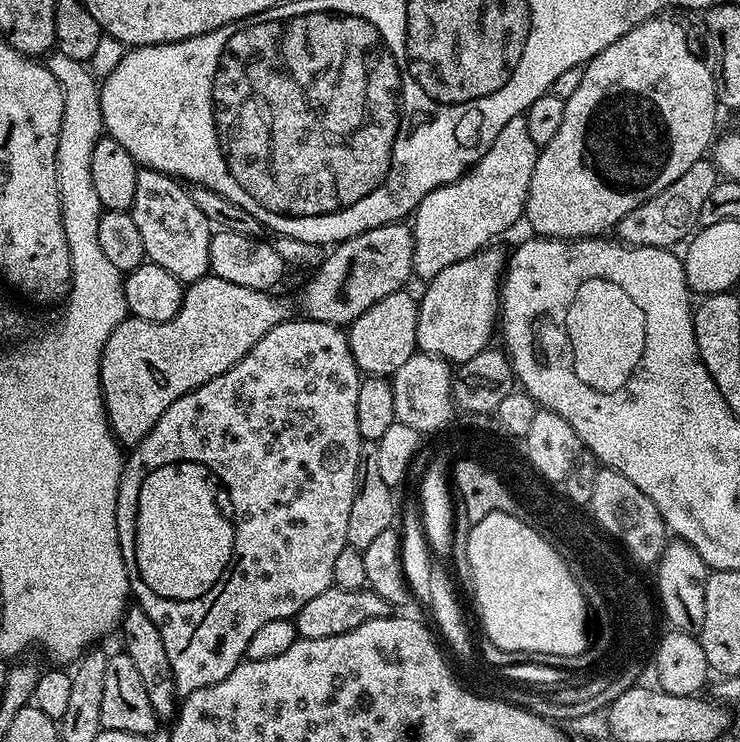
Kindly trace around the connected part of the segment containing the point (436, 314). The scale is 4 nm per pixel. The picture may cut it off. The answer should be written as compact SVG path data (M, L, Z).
M489 246L483 248L482 251L476 252L470 258L462 258L462 262L454 262L454 266L446 266L446 270L442 270L436 277L427 281L424 292L424 297L419 297L418 303L420 305L420 313L418 314L418 330L416 331L416 347L419 351L430 354L431 356L441 356L453 366L459 366L467 362L470 358L474 358L474 354L484 351L493 343L492 332L494 336L494 329L498 324L498 317L500 315L500 290L502 287L502 277L506 271L506 252L502 249L496 248L497 246Z

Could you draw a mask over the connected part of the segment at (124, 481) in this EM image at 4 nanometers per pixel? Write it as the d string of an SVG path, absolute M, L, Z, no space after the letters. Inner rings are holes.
M289 318L266 333L238 363L226 370L226 374L210 378L210 382L175 400L170 410L166 410L166 414L162 414L155 426L129 451L132 453L129 456L127 453L116 503L118 542L126 562L131 595L135 603L150 614L150 622L158 626L158 634L162 634L166 658L170 658L170 670L181 697L222 682L222 678L245 659L250 638L254 638L261 626L275 620L292 620L310 598L318 598L318 594L333 587L334 561L348 547L346 526L350 526L350 506L354 506L354 494L358 491L362 447L358 430L361 379L362 373L356 367L348 345L348 333L343 327L307 318Z

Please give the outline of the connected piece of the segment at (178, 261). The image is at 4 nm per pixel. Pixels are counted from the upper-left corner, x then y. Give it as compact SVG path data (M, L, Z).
M141 167L136 173L134 202L130 211L134 226L138 226L138 234L142 234L145 257L151 263L162 266L166 274L174 274L174 278L184 286L209 275L214 225L202 210L198 210L191 191L177 177Z

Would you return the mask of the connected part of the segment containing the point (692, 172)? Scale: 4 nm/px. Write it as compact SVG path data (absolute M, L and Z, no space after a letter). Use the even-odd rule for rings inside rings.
M705 158L694 162L682 178L670 182L666 190L654 194L642 206L630 210L614 229L615 235L633 248L667 248L675 249L675 244L683 245L697 231L706 197L714 190L718 182L718 169L711 159Z

